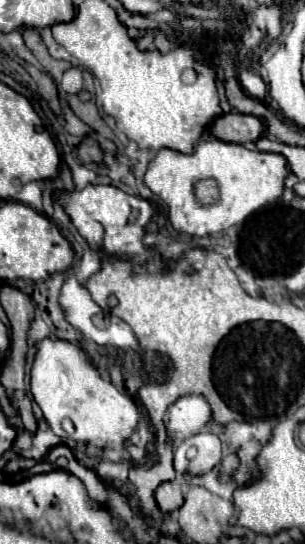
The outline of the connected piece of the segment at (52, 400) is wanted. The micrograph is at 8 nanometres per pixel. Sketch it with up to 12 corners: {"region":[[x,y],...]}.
{"region":[[37,346],[31,392],[55,434],[127,450],[141,420],[79,346]]}

